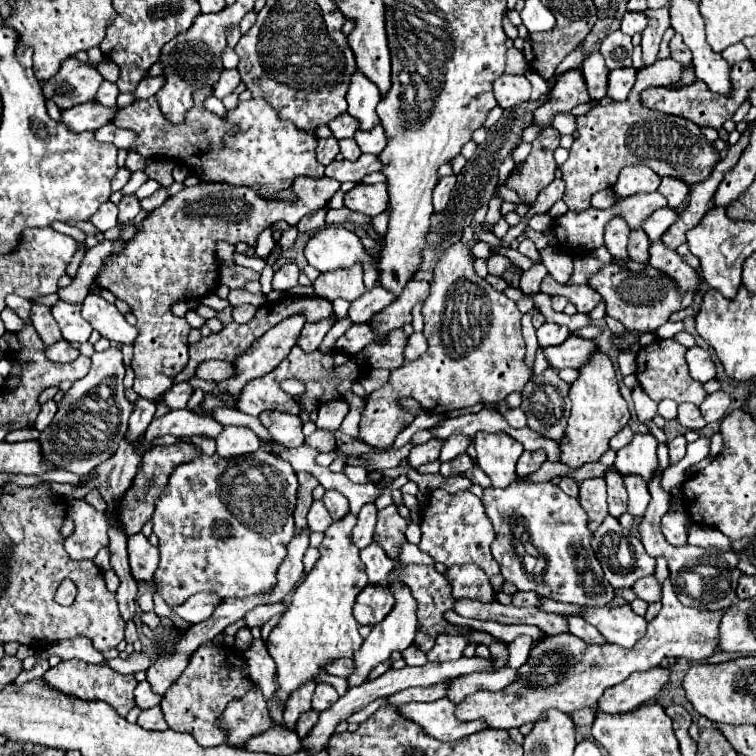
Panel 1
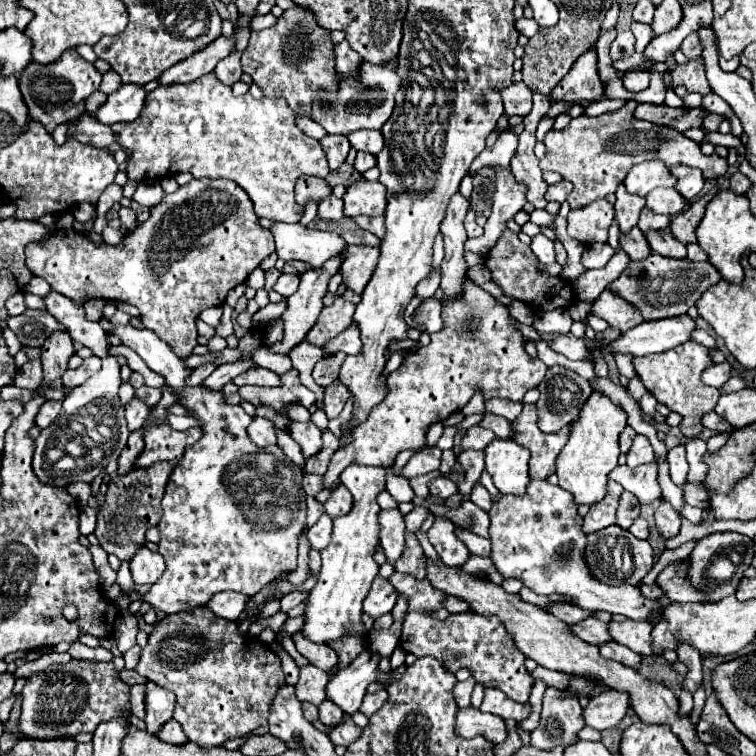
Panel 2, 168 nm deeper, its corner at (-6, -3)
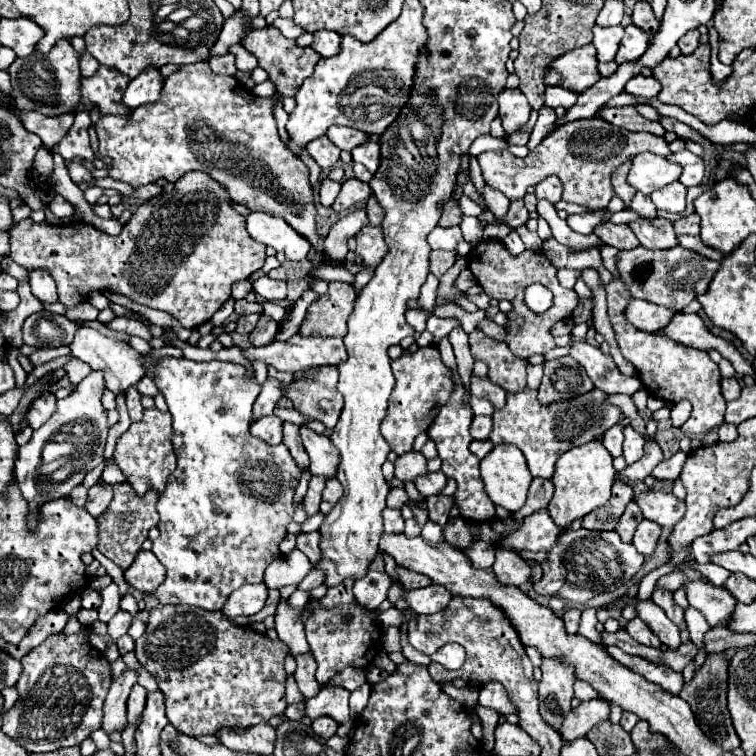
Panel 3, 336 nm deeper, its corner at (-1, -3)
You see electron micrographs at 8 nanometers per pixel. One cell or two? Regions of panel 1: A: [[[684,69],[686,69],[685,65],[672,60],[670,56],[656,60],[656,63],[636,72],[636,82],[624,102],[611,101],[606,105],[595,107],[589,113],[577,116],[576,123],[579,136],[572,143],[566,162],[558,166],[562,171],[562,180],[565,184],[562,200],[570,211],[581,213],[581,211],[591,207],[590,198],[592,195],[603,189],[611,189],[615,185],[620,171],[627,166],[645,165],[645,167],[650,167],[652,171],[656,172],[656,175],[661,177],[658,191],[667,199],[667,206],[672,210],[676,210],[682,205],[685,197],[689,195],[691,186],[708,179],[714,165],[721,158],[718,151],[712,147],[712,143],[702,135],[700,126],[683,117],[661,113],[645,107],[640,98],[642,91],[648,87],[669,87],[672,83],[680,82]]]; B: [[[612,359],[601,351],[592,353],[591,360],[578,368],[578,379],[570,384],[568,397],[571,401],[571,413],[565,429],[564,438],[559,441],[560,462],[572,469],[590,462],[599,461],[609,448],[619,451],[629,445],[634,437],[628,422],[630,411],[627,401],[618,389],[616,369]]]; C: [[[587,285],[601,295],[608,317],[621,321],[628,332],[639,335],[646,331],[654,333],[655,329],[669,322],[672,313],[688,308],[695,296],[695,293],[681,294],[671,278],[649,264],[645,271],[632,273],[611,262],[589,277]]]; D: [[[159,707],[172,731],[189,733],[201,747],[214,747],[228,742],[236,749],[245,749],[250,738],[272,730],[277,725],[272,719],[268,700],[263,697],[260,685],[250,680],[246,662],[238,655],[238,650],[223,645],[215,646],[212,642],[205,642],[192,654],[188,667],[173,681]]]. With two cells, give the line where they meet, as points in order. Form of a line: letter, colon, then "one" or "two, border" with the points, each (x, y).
A: two, border (661, 178), (663, 176), (674, 176), (682, 180), (689, 187)
B: two, border (627, 424), (608, 442), (609, 447)
C: one
D: two, border (253, 683), (241, 697), (232, 700), (216, 719), (216, 725), (224, 734), (225, 741)

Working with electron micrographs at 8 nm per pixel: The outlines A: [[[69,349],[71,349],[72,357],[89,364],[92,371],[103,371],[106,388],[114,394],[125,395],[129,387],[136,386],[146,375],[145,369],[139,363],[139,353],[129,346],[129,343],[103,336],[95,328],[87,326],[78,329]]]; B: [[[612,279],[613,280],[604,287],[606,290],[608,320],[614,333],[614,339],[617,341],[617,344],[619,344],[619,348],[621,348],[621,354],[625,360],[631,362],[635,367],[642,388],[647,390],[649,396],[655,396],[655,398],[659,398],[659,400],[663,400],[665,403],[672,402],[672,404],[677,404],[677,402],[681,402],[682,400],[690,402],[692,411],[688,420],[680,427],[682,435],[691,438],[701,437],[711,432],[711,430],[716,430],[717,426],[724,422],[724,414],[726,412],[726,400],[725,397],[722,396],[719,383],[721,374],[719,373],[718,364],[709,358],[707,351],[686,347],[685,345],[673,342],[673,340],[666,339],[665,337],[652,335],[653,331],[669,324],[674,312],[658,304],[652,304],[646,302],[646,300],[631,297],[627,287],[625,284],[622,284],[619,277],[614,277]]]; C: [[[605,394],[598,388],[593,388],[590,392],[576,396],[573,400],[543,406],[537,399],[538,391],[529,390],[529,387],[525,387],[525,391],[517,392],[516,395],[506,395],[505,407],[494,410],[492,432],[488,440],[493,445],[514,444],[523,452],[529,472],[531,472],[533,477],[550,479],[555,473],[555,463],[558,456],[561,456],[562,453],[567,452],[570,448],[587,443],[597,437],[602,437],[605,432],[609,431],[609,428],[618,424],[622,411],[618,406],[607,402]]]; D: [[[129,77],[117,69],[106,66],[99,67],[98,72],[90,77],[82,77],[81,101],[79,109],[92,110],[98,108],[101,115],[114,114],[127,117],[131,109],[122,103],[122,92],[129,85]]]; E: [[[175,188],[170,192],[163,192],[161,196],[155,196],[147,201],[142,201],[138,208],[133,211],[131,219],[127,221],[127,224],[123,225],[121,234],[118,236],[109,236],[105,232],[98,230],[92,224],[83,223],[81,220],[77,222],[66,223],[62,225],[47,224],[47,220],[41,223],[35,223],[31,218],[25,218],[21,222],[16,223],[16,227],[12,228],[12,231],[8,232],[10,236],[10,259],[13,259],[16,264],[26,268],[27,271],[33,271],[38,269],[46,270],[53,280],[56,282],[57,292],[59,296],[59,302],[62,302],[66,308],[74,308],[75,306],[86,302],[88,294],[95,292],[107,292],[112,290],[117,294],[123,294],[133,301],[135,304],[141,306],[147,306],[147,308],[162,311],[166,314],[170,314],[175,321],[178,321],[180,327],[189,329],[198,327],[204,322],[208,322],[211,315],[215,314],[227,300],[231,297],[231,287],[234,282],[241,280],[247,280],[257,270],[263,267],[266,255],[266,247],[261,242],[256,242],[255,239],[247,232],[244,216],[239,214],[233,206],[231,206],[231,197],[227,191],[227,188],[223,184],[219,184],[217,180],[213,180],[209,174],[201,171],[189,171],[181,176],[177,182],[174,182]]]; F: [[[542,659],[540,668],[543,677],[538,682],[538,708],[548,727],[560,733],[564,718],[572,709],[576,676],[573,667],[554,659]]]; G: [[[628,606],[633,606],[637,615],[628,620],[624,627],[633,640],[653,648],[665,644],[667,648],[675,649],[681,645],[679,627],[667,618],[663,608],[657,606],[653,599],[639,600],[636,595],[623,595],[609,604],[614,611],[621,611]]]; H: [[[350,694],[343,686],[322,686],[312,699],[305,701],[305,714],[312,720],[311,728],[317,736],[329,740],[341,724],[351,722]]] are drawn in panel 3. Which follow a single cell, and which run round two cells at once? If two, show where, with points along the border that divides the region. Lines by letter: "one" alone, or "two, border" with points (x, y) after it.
A: one
B: two, border (632, 297), (622, 310), (624, 317), (638, 329), (651, 333)
C: one
D: one
E: one
F: one
G: two, border (635, 617), (639, 618), (662, 643)
H: two, border (312, 721), (318, 715), (329, 715), (340, 724)

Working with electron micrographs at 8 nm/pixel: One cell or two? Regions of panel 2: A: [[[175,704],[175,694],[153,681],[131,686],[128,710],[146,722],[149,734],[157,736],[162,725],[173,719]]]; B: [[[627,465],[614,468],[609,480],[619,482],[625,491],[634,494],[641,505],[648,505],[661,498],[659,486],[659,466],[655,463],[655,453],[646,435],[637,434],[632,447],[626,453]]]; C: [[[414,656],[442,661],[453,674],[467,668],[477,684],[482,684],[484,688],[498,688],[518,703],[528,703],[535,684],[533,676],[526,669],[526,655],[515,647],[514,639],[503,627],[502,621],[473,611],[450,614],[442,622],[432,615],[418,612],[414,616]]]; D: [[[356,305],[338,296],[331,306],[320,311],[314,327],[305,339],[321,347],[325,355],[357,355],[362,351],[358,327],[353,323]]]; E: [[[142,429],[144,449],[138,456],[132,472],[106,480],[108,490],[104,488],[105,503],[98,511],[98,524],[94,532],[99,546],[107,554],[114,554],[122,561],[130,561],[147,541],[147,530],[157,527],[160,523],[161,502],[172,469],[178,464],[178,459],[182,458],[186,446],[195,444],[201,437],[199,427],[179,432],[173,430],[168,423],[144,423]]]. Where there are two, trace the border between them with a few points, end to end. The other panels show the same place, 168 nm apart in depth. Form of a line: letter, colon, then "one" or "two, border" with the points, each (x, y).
A: two, border (145, 684), (144, 702), (143, 719)
B: two, border (654, 463), (648, 462), (635, 466), (626, 465)
C: one
D: two, border (352, 324), (336, 335), (320, 346)
E: two, border (172, 467), (167, 461), (162, 460), (134, 469)

